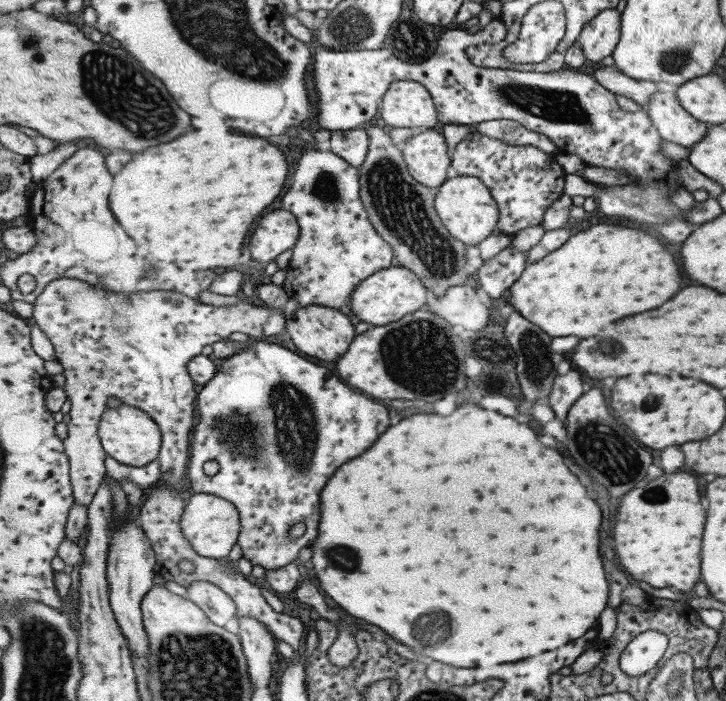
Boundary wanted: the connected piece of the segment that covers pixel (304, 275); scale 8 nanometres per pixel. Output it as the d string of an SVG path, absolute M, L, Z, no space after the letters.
M305 148L299 158L297 170L287 184L287 192L283 196L283 208L291 211L301 226L301 238L293 249L293 258L285 271L286 279L283 291L291 300L299 303L300 308L307 306L329 306L345 308L351 304L355 290L373 274L381 269L391 268L395 264L394 247L387 242L378 228L371 222L370 212L362 202L361 171L350 162L331 156L316 156Z

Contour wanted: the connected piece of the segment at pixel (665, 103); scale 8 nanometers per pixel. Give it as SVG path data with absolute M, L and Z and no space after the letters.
M659 90L646 108L664 140L690 148L706 138L710 125L695 118L679 101L677 92Z

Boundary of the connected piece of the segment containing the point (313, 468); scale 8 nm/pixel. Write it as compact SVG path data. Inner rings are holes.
M257 339L257 342L253 343L251 349L241 350L239 354L225 359L221 363L219 372L213 376L213 380L201 386L199 392L199 422L195 422L196 430L194 431L193 440L191 440L190 468L188 469L191 477L191 488L195 493L219 495L221 498L226 498L228 501L234 502L235 506L238 506L239 515L242 518L242 533L239 536L238 544L241 546L244 558L253 565L255 564L255 566L262 566L266 570L279 570L279 568L285 568L285 566L289 566L296 561L298 566L300 566L302 563L299 561L301 550L305 546L311 547L315 538L319 536L322 504L321 492L323 492L323 488L327 486L327 482L335 476L335 472L343 464L347 464L349 460L353 460L353 458L361 456L363 452L367 452L379 440L379 436L391 428L391 414L389 414L389 410L383 404L377 404L371 396L369 398L363 396L363 392L355 392L353 388L349 388L349 384L345 384L345 381L341 382L339 377L335 376L331 370L313 364L313 362L306 360L303 356L299 356L299 353L297 354L284 348L283 345ZM209 460L215 460L220 465L218 473L213 476L207 476L203 472L203 466ZM295 524L305 524L306 530L305 536L297 537L293 540L289 530Z

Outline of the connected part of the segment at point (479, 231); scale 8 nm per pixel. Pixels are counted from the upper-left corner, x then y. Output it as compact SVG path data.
M463 175L449 178L443 186L437 189L435 207L451 234L466 245L481 244L498 228L499 204L491 194L490 187L480 178Z

